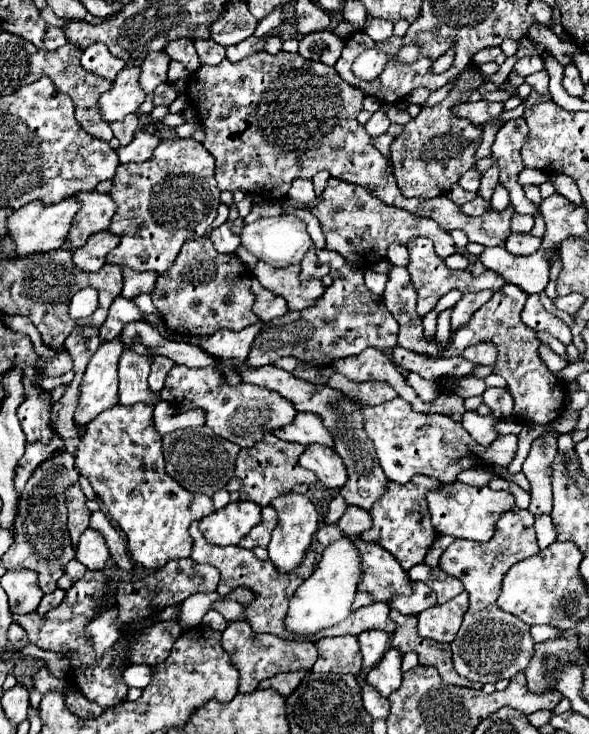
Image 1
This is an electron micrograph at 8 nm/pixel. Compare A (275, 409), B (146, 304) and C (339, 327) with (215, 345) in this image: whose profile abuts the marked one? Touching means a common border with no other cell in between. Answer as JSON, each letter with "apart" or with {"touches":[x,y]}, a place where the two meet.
{"A":{"touches":[232,385]},"B":"apart","C":{"touches":[253,341]}}

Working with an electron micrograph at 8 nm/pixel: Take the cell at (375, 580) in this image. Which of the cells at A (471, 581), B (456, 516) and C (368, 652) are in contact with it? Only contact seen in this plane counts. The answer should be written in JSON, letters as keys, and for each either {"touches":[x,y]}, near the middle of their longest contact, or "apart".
{"A":"apart","B":"apart","C":"apart"}

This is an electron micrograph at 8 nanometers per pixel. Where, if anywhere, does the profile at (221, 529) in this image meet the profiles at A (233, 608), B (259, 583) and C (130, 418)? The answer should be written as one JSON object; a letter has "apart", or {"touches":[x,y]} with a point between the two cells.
{"A":"apart","B":{"touches":[209,541]},"C":{"touches":[207,515]}}

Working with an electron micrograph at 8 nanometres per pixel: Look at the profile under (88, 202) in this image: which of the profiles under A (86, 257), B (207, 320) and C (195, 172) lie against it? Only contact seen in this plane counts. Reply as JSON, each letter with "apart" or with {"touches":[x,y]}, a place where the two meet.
{"A":{"touches":[89,238]},"B":"apart","C":{"touches":[116,209]}}

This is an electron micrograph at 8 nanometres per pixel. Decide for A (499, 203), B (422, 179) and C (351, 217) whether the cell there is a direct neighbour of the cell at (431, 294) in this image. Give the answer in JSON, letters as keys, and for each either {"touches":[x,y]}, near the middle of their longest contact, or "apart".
{"A":"apart","B":"apart","C":{"touches":[430,242]}}

